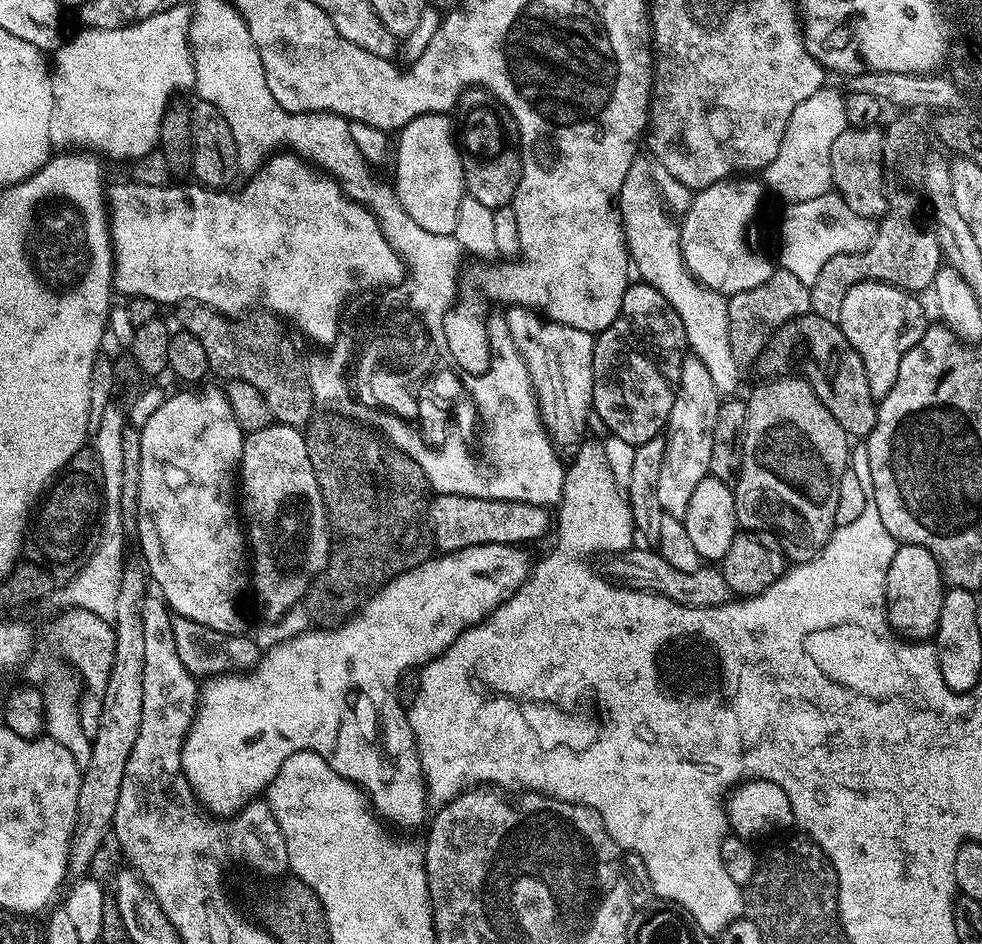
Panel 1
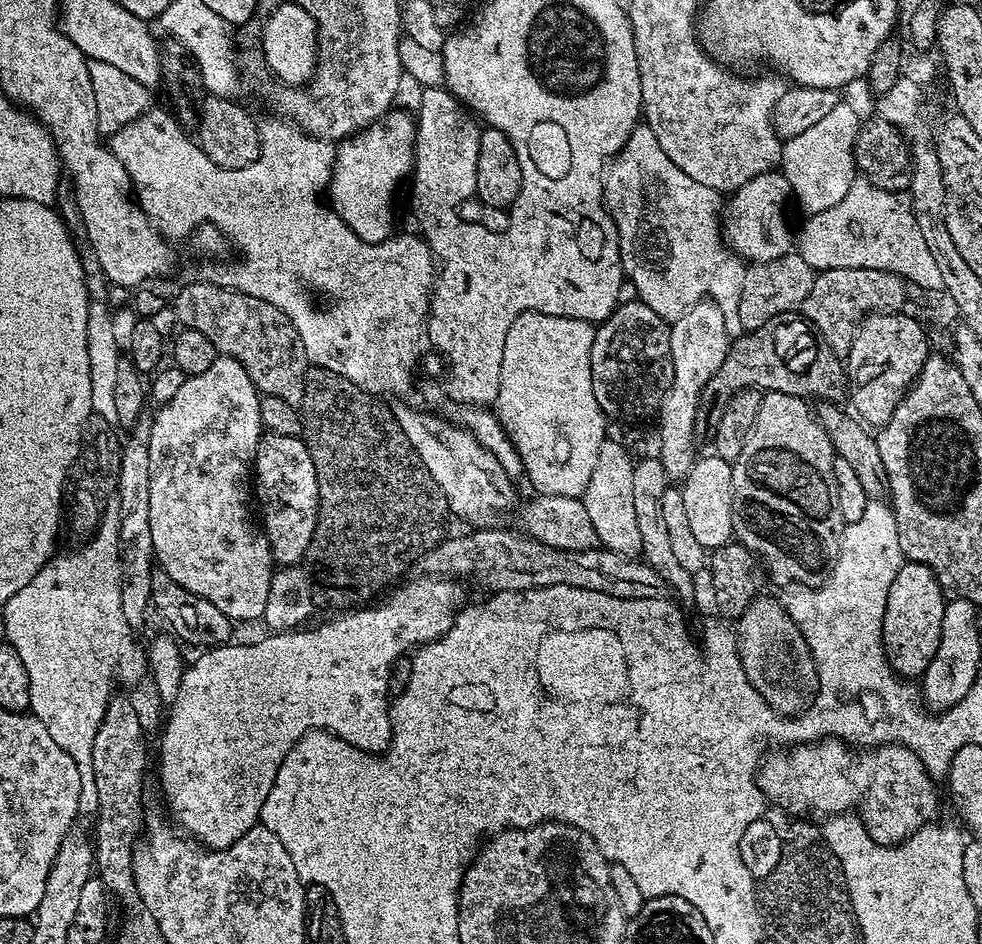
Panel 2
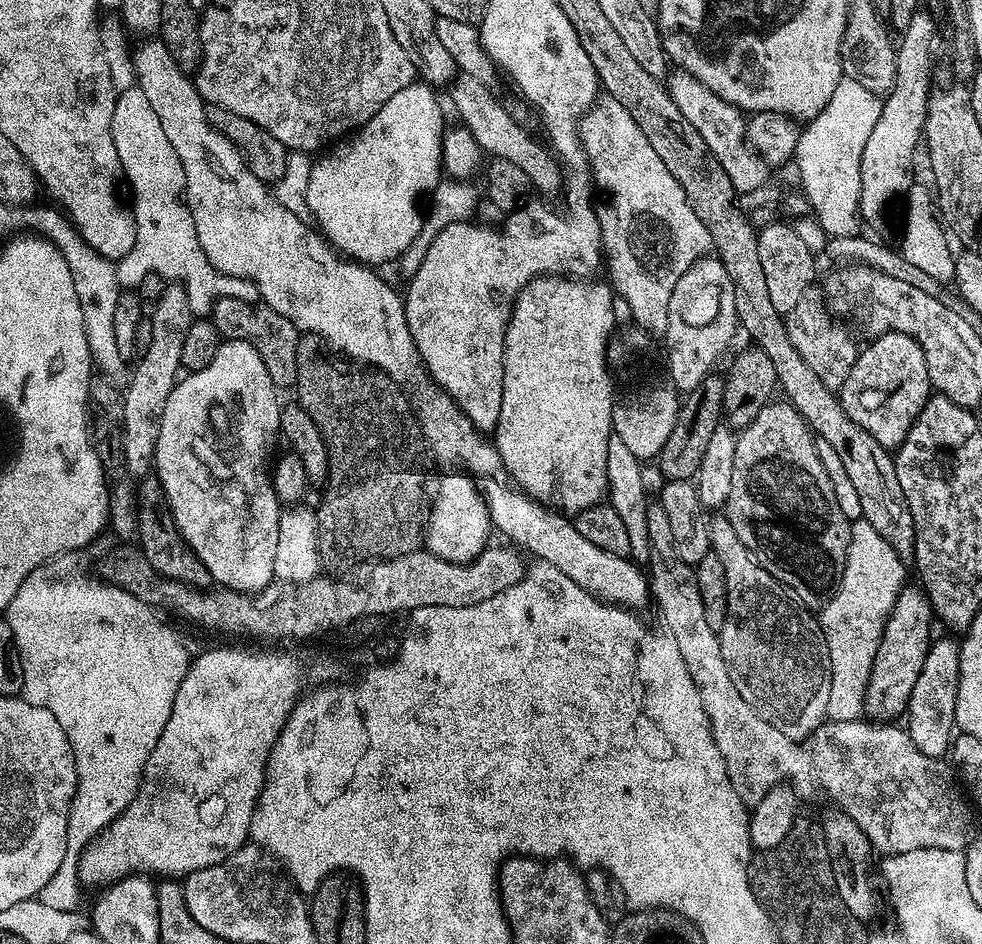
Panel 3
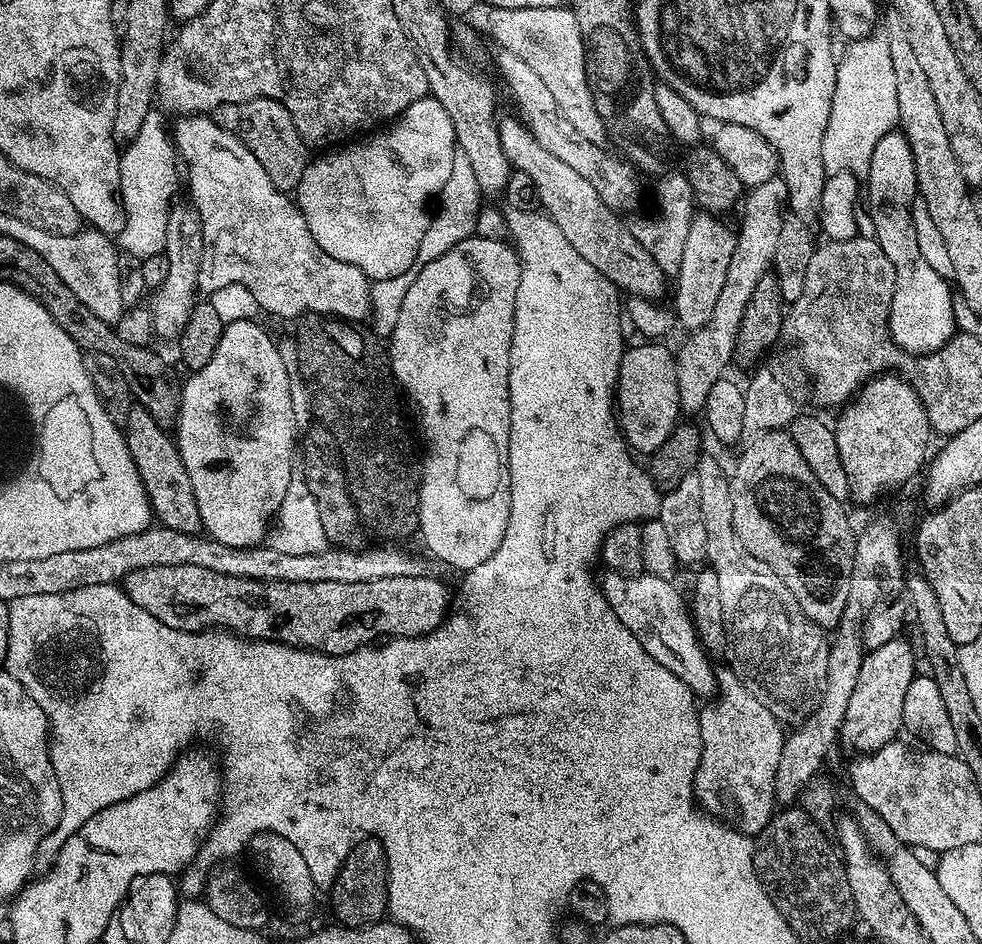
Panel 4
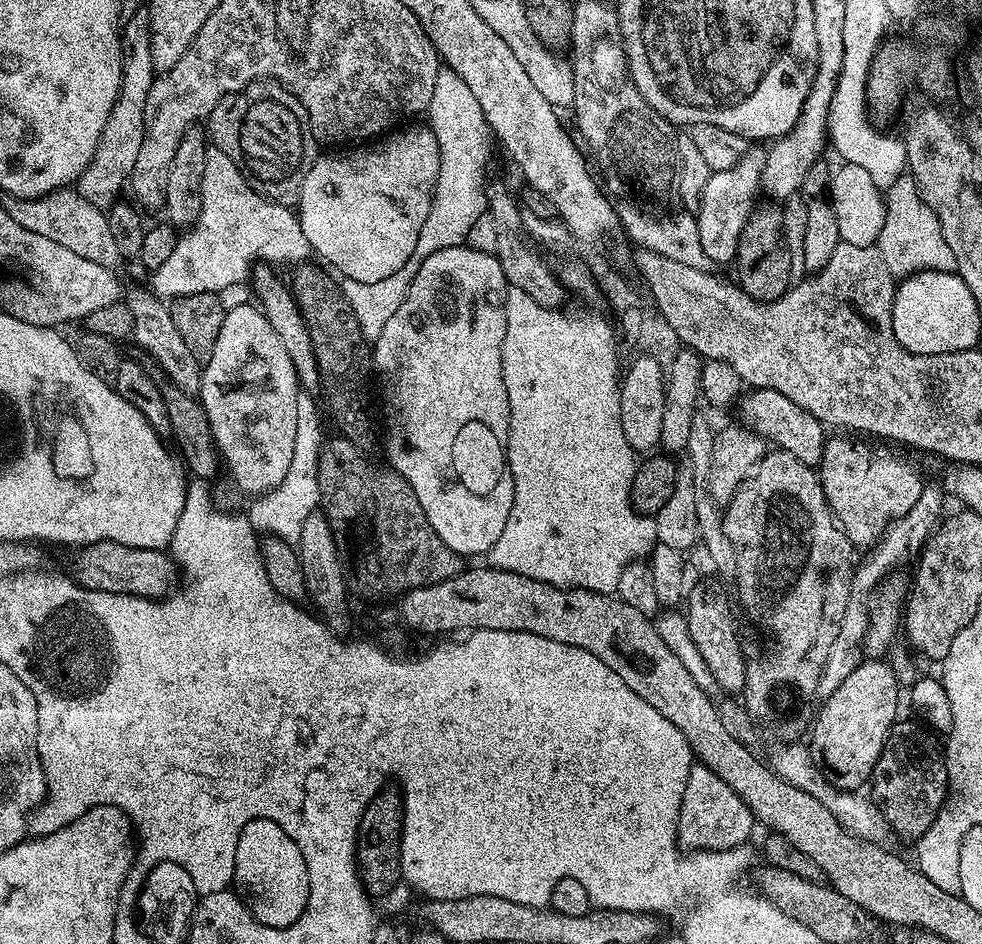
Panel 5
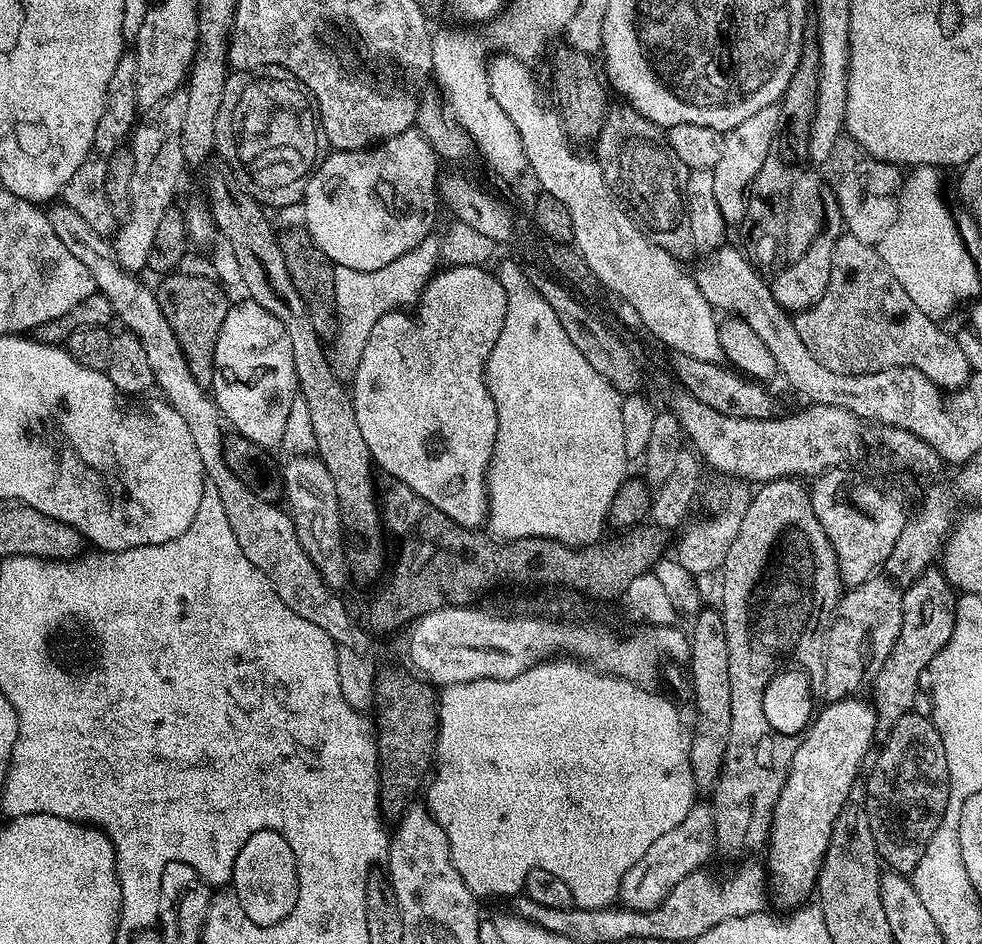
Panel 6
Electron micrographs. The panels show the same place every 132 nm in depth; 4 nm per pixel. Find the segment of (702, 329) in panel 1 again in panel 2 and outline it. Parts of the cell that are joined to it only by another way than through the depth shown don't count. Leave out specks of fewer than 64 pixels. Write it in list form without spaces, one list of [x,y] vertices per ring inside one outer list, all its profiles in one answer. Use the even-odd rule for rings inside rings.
[[[644,122],[637,123],[615,164],[616,168],[609,167],[604,176],[604,202],[618,230],[620,265],[624,267],[626,279],[637,286],[640,303],[650,306],[654,314],[671,322],[682,318],[682,314],[686,314],[699,300],[709,296],[722,309],[725,320],[736,322],[746,264],[740,256],[729,251],[722,239],[722,224],[720,226],[716,221],[716,215],[722,212],[721,193],[682,174],[682,170],[666,158],[654,130]]]

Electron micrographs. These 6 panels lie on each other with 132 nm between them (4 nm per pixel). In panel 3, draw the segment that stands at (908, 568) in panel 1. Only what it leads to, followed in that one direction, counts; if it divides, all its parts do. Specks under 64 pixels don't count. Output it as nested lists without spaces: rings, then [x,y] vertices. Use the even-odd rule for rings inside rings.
[[[908,586],[901,590],[884,624],[884,633],[868,679],[867,694],[864,696],[864,711],[876,722],[896,722],[899,716],[901,719],[907,713],[911,690],[922,673],[930,641],[934,636],[931,628],[934,621],[932,603],[928,600],[927,592],[916,588]]]

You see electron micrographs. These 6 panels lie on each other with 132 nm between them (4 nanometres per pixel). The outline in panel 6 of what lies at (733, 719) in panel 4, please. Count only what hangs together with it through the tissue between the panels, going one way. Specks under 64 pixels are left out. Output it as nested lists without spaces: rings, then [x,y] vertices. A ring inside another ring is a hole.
[[[697,802],[692,805],[690,814],[674,830],[666,830],[662,838],[657,838],[650,845],[650,850],[626,870],[620,883],[619,903],[626,908],[633,908],[641,912],[658,906],[668,897],[670,890],[686,878],[686,874],[694,874],[705,867],[704,864],[711,858],[712,852],[717,851],[716,827],[712,817],[712,809],[707,803]]]

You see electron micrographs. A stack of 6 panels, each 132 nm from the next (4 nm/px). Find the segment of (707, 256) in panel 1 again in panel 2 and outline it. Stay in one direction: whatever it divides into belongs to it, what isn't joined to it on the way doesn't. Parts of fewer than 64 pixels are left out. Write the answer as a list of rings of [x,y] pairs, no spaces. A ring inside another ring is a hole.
[[[773,170],[766,174],[758,175],[756,178],[746,182],[746,185],[736,189],[729,197],[729,204],[726,204],[726,216],[730,224],[726,226],[726,236],[737,253],[744,250],[744,236],[750,232],[750,236],[762,236],[762,240],[752,240],[748,244],[756,246],[752,252],[756,252],[756,257],[752,254],[752,262],[768,262],[777,258],[789,255],[794,248],[794,234],[789,230],[786,222],[786,204],[791,199],[791,188],[788,179],[781,171]]]

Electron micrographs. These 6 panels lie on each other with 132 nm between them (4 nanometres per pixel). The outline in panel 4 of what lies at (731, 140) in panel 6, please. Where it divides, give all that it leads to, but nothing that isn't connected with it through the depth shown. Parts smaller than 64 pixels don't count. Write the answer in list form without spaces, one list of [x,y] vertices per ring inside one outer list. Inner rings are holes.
[[[716,214],[693,215],[692,221],[690,222],[690,230],[686,234],[686,247],[682,249],[682,262],[680,263],[680,269],[674,274],[674,280],[676,280],[676,312],[674,308],[674,316],[678,321],[678,324],[681,324],[684,328],[688,328],[687,330],[701,328],[710,318],[710,314],[714,314],[714,305],[718,303],[718,294],[722,294],[722,286],[726,286],[726,270],[730,266],[730,254],[734,254],[734,250],[736,249],[736,232],[733,231],[733,229],[728,229],[720,220],[723,219]]]

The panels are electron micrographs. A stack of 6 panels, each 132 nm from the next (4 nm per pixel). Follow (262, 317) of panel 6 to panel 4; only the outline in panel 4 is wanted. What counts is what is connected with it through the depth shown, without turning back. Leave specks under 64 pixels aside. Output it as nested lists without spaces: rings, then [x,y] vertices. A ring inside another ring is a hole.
[[[255,319],[242,321],[234,321],[225,323],[222,338],[218,338],[218,350],[214,350],[214,358],[210,358],[210,362],[206,366],[202,366],[191,373],[192,376],[180,388],[180,413],[176,415],[176,427],[174,429],[174,439],[176,448],[180,451],[182,458],[182,466],[186,466],[186,474],[190,474],[190,486],[194,494],[194,502],[198,502],[198,514],[203,531],[209,537],[218,542],[222,542],[222,546],[234,546],[235,548],[255,548],[258,542],[263,541],[266,536],[266,520],[264,524],[264,516],[267,518],[275,517],[280,499],[286,494],[286,486],[290,475],[290,467],[288,468],[288,452],[295,453],[298,448],[298,425],[296,415],[294,414],[294,406],[288,404],[288,375],[286,369],[280,364],[280,355],[274,346],[273,337],[268,337],[264,333],[264,328],[260,324],[256,324]]]

